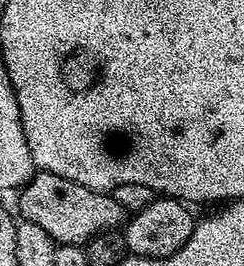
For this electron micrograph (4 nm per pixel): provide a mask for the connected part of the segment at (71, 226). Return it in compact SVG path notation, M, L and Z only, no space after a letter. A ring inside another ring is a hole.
M37 171L36 175L19 189L18 196L20 196L19 219L34 222L34 226L46 230L46 234L50 234L50 238L54 238L57 245L78 244L83 246L88 243L91 236L119 229L126 220L124 208L118 206L118 202L109 193L95 192L86 186L78 186L78 182L70 182L70 178L58 178L58 174Z

